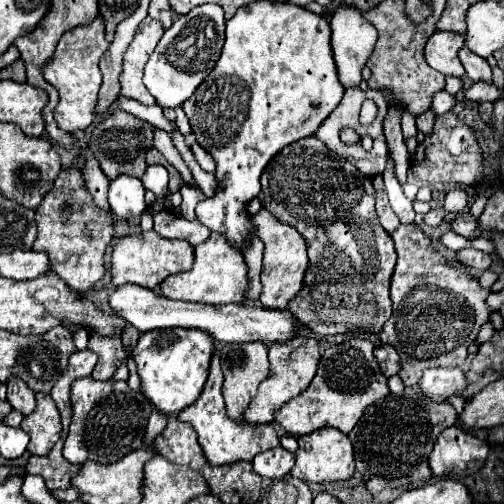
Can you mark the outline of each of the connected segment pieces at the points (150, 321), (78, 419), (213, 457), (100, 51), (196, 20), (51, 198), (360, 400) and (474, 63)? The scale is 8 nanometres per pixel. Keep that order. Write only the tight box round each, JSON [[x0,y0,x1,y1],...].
[[110,284,296,344],[64,376,152,464],[178,350,278,466],[42,16,110,132],[144,4,224,108],[32,162,114,296],[276,338,388,436],[460,46,492,82]]

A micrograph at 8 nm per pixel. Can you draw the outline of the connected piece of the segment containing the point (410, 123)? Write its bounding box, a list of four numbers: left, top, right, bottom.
[401,110,418,141]

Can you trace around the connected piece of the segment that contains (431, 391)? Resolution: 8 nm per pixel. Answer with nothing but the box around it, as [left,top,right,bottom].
[420,368,466,402]

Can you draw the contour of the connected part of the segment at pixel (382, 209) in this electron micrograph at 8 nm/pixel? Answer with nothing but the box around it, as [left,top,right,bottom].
[376,190,400,234]

